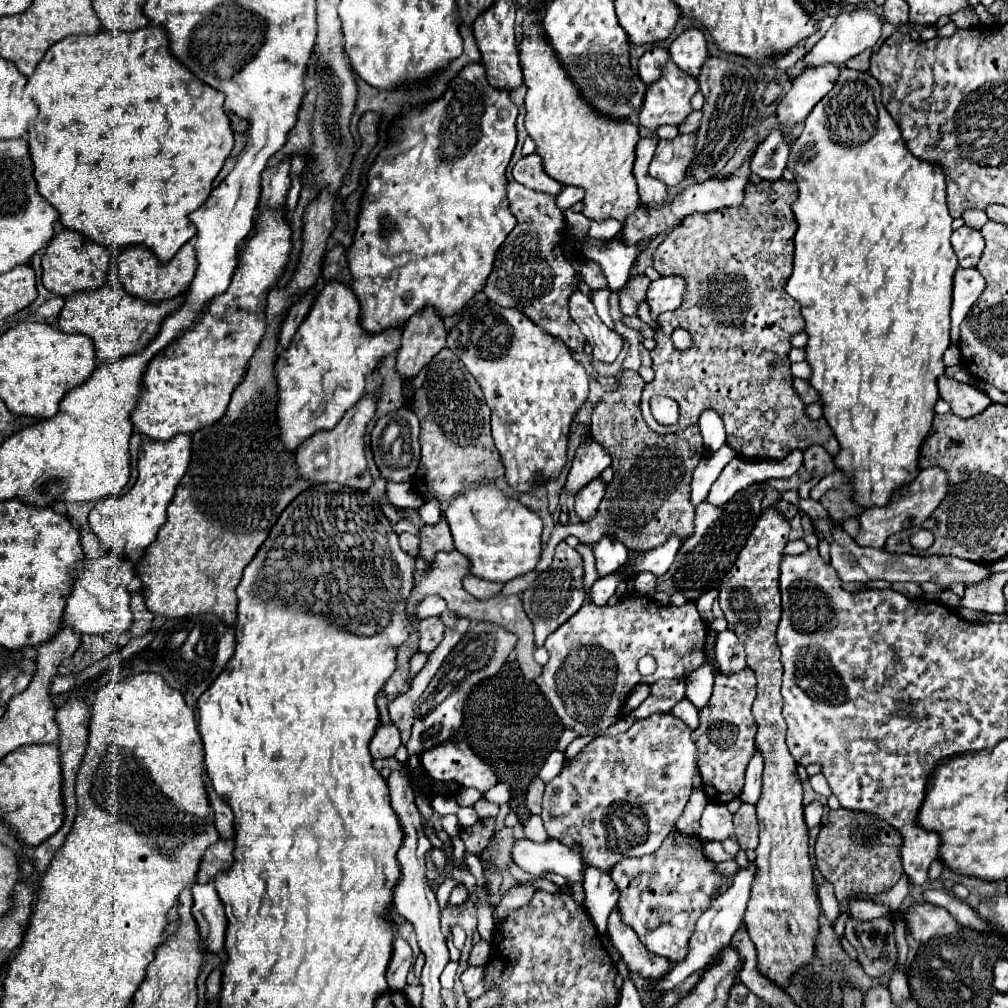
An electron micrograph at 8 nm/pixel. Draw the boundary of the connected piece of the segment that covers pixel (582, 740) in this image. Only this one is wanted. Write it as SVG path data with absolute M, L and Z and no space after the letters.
M591 735L591 737L577 737L567 749L565 749L565 759L571 759L571 757L575 757L593 737L597 737L597 735Z

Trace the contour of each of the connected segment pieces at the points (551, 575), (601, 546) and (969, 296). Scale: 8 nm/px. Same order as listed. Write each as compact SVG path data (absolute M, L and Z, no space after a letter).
M565 541L557 543L553 563L547 571L539 573L539 577L533 581L533 585L523 593L523 609L533 621L535 627L535 645L543 645L549 633L553 633L557 627L561 627L571 615L575 615L581 605L585 603L585 591L583 591L583 559L581 555L569 547Z
M603 537L595 545L593 553L595 553L595 559L597 559L597 571L599 571L601 577L611 575L617 569L621 569L621 565L625 565L625 561L629 557L629 551L625 549L625 545L619 543L613 537Z
M957 269L953 279L953 309L951 309L951 343L957 343L961 337L959 325L979 299L985 289L985 279L977 269Z

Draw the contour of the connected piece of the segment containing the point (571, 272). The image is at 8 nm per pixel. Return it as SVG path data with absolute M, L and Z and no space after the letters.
M511 181L507 185L507 199L509 199L509 209L511 213L515 215L517 219L517 225L515 229L509 233L509 237L503 241L503 245L497 249L495 253L495 263L493 263L493 271L491 275L487 277L487 283L485 283L485 295L495 301L497 305L501 307L515 307L519 311L523 311L529 319L533 319L539 327L543 327L549 335L555 335L559 337L571 351L581 351L583 345L585 345L585 337L583 333L579 331L579 327L575 325L575 321L571 321L569 317L569 297L573 293L573 289L577 287L577 273L585 279L585 283L591 287L591 289L603 289L607 287L607 281L603 277L603 273L599 271L597 265L593 263L587 263L579 257L575 257L575 261L567 261L565 255L563 255L563 247L565 247L565 217L563 213L559 213L559 209L555 207L555 201L553 201L553 195L547 195L547 193L539 193L539 191L531 191L515 181Z

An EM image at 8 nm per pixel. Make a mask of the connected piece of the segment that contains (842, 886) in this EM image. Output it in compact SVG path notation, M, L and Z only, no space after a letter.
M851 809L829 811L827 823L821 827L815 841L815 863L821 875L833 883L839 903L857 899L859 895L877 895L889 891L903 875L899 849L903 837L899 829L871 817L871 813L855 813Z

